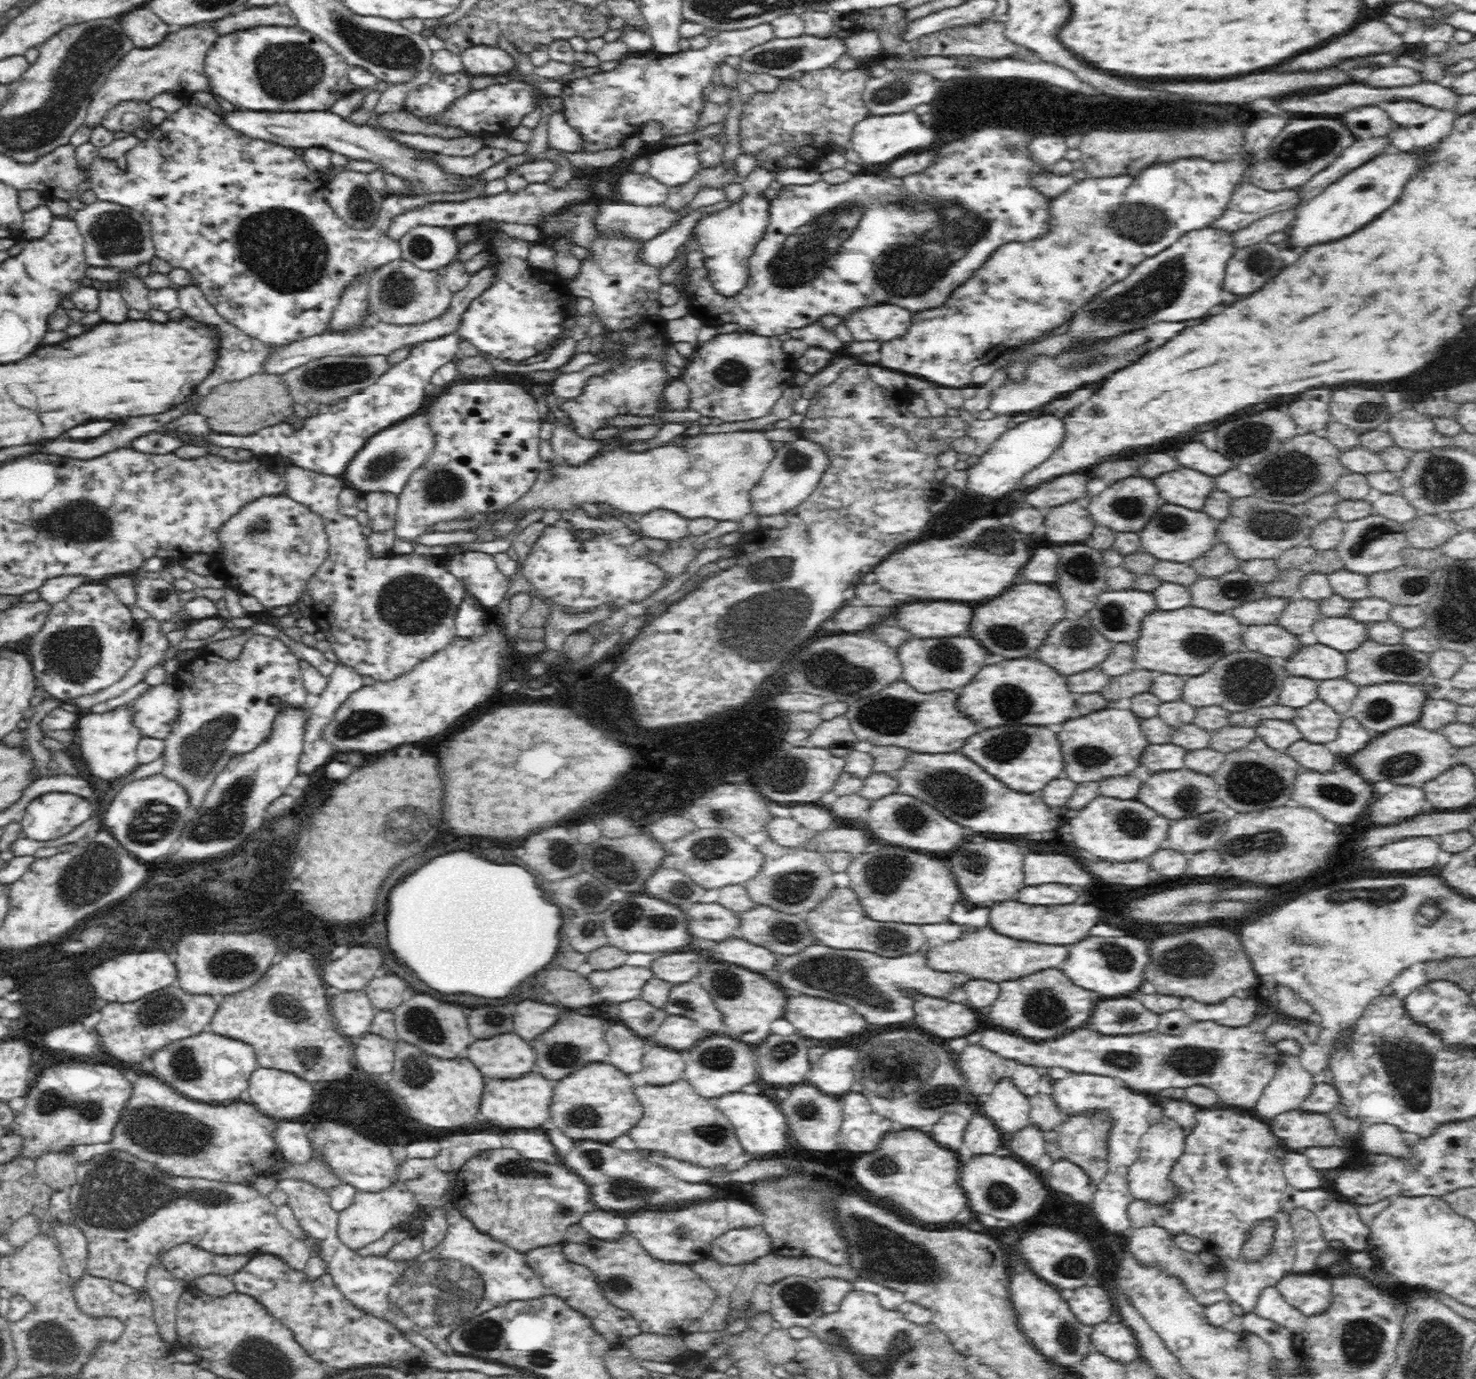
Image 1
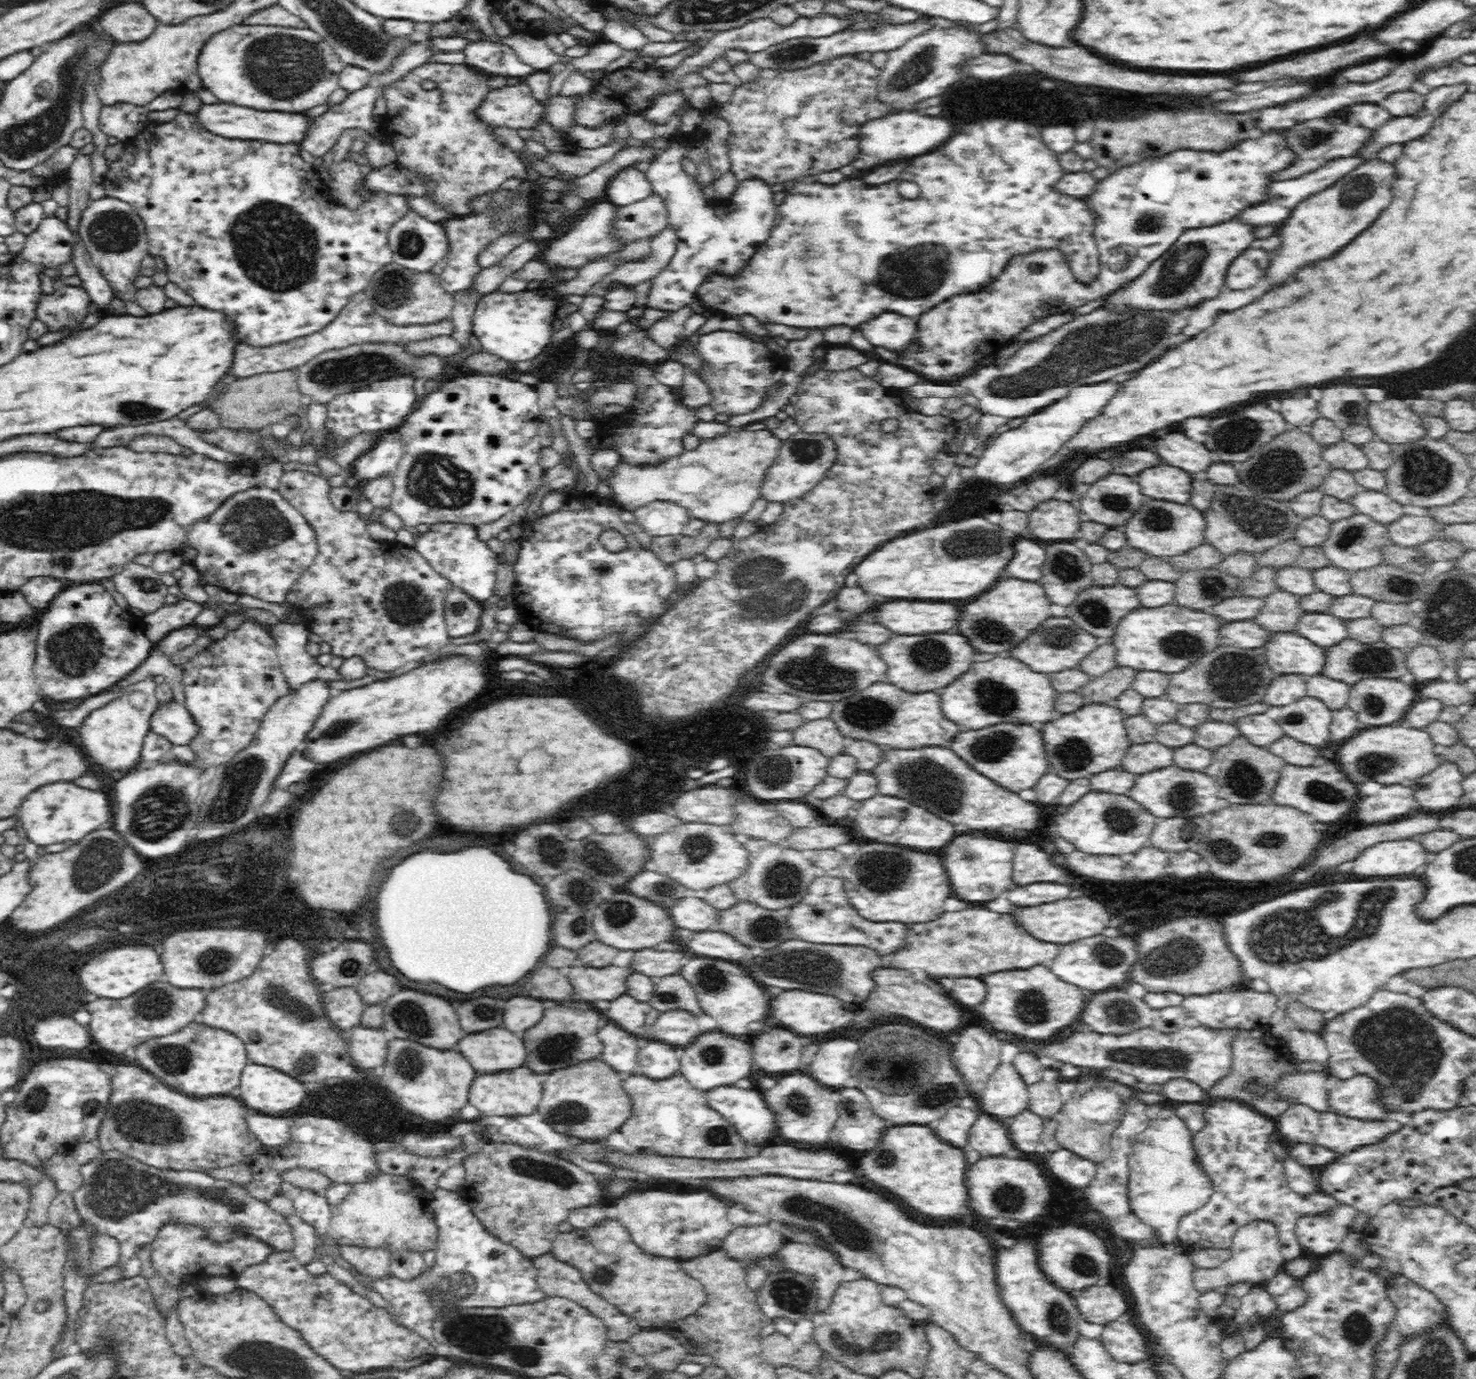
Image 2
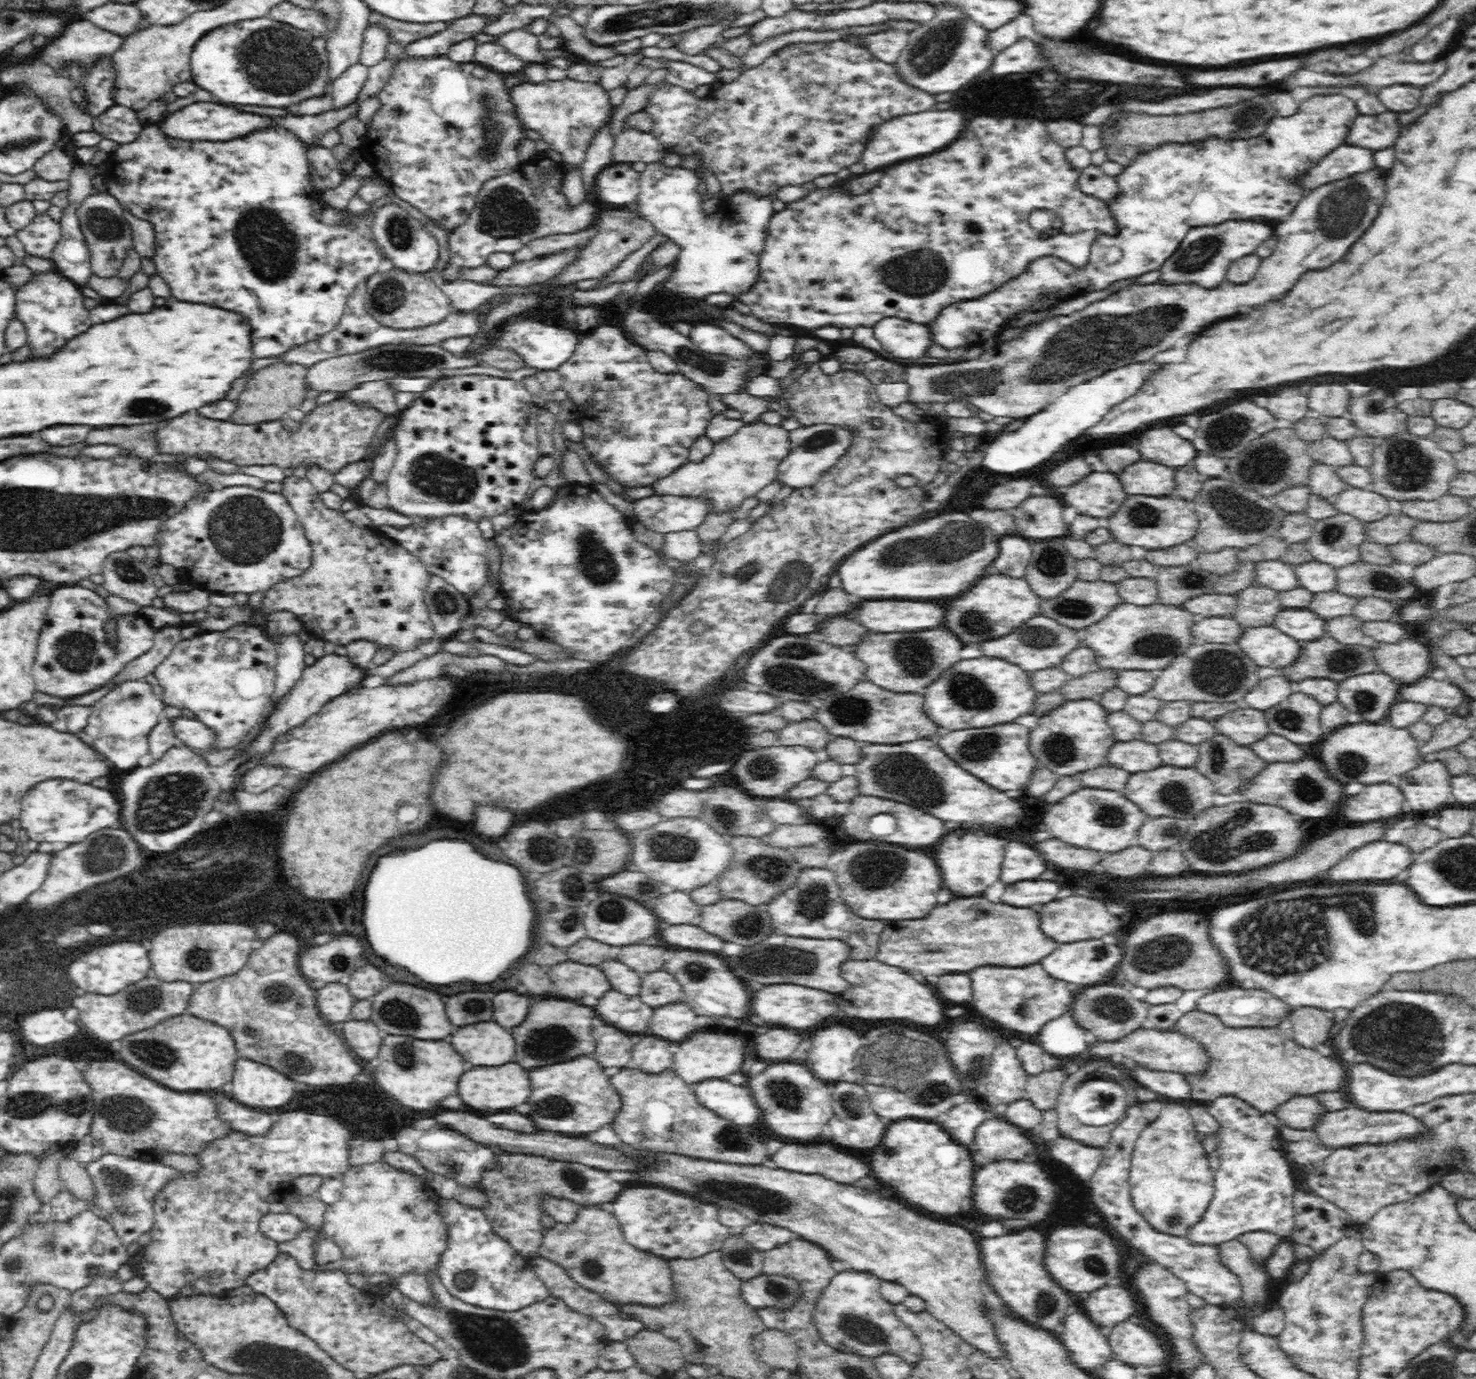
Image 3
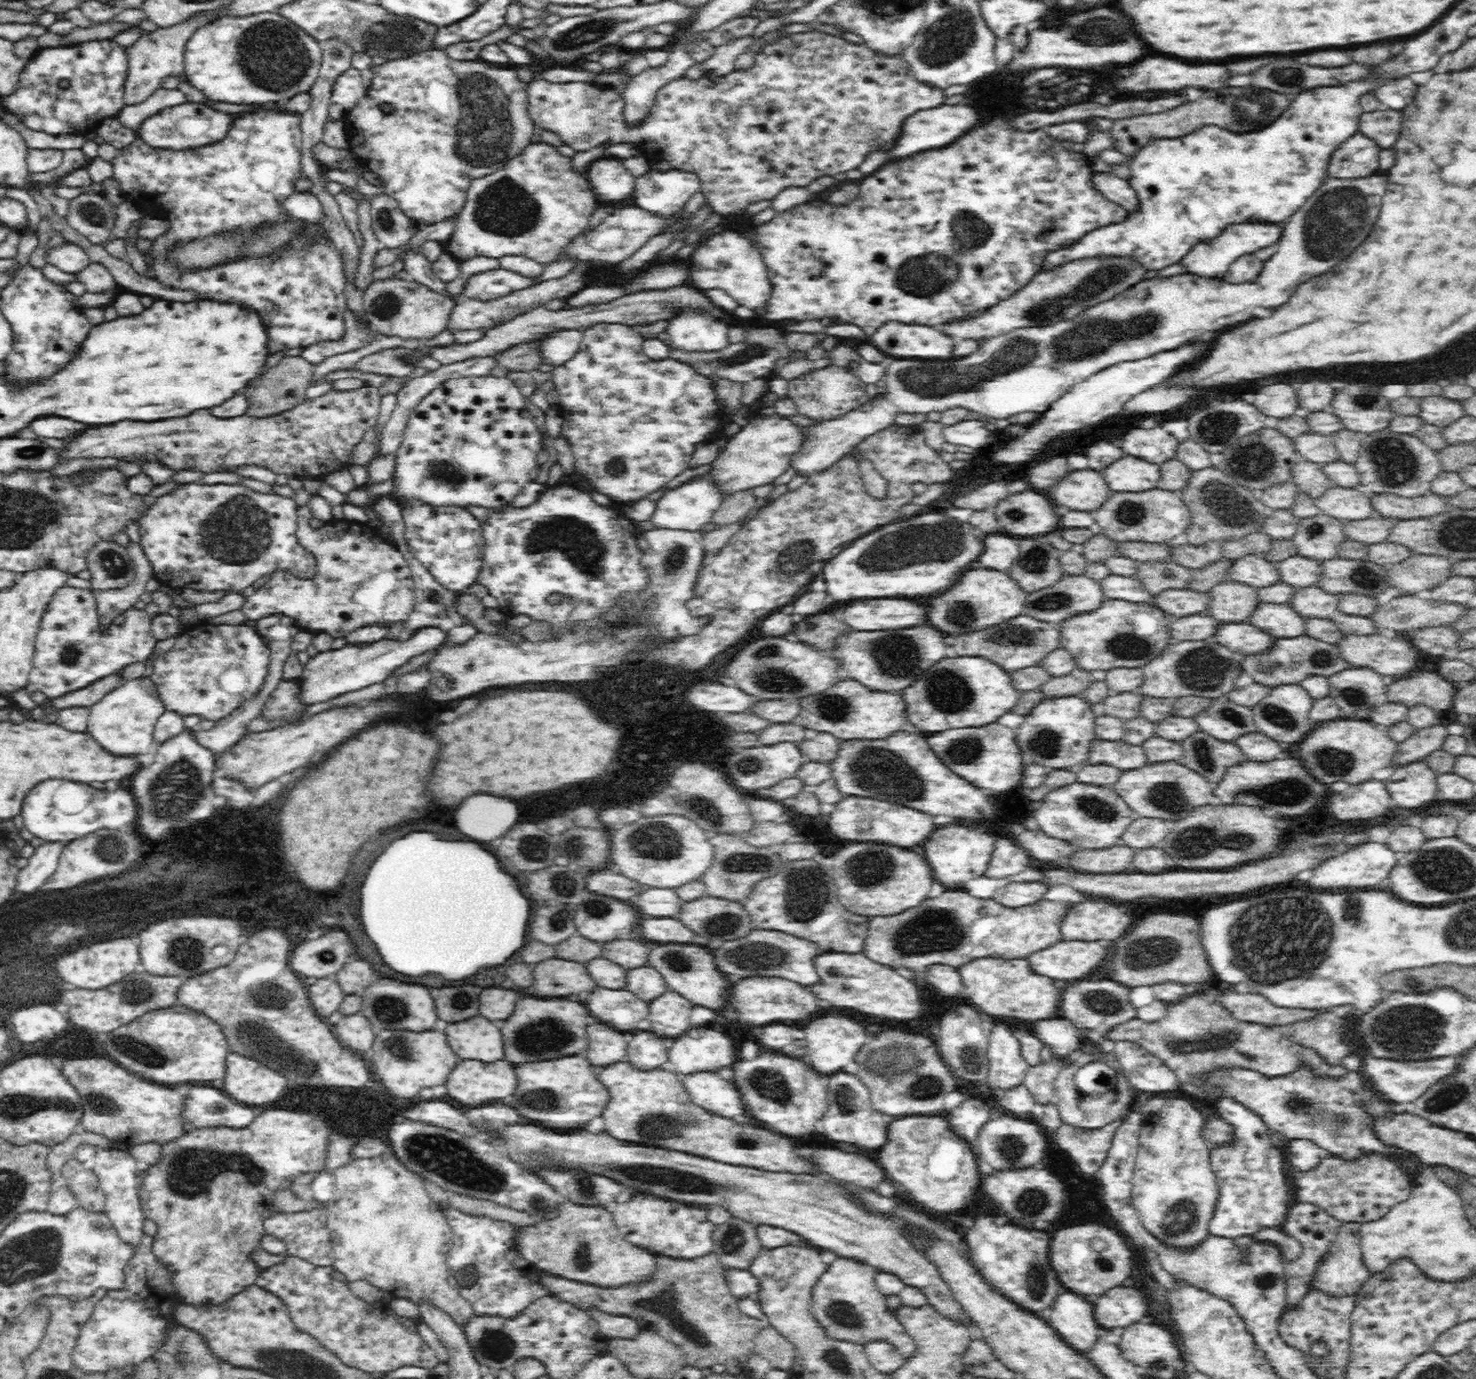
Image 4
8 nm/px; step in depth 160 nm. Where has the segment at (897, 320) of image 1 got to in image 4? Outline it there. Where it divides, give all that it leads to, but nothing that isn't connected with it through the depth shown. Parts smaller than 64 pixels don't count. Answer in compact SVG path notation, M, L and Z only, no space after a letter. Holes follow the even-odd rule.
M886 322L872 336L872 344L888 356L910 360L944 360L952 354L952 338L930 326L906 326Z

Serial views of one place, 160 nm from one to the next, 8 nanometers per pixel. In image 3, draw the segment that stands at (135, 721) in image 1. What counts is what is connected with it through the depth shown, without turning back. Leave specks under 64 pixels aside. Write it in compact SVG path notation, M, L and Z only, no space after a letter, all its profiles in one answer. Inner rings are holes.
M182 715L169 719L169 725L174 736L183 743L182 746L192 749L199 748L203 752L212 749L214 734L198 719Z

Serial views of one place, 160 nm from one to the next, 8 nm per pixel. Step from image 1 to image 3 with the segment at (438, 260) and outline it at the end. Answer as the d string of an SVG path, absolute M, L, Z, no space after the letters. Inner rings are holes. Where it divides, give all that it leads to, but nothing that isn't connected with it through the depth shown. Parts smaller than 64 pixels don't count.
M396 204L377 208L372 231L374 231L374 237L378 239L381 248L386 252L386 256L398 268L414 273L428 272L436 266L440 256L438 240L426 230L420 220L410 216L404 208Z

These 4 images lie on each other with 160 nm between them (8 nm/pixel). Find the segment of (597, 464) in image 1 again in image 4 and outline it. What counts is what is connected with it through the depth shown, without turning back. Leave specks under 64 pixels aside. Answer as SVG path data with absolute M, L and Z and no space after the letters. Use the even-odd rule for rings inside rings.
M775 414L753 418L724 444L703 478L712 480L722 496L733 496L758 486L766 486L790 468L791 458L802 441L801 428L798 428L790 417Z

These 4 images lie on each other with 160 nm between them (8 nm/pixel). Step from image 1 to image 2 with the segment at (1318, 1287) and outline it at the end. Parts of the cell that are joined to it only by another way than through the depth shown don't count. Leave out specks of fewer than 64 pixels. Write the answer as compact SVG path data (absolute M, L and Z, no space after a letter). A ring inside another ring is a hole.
M1280 1270L1264 1283L1266 1291L1272 1296L1278 1309L1294 1310L1308 1302L1308 1291L1304 1289L1302 1280L1296 1278L1285 1270Z

